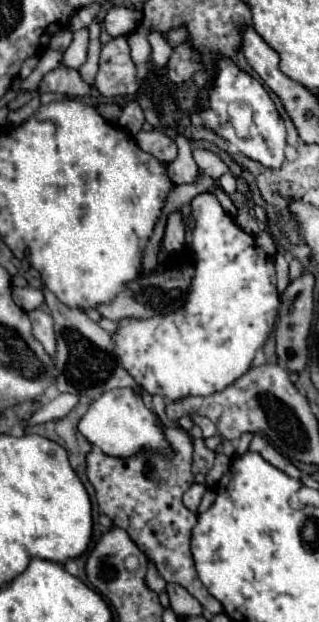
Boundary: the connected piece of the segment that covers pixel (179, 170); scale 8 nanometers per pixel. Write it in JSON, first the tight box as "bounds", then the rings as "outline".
{"bounds":[168,136,198,184],"outline":[[[176,136],[178,144],[178,158],[168,164],[168,174],[174,182],[190,184],[198,176],[198,164],[192,158],[192,146],[184,136]]]}

